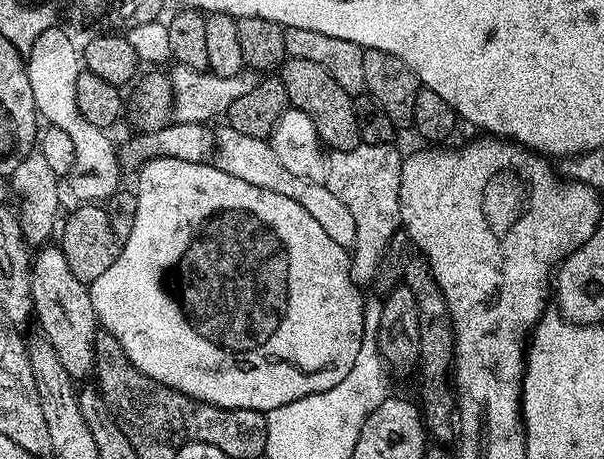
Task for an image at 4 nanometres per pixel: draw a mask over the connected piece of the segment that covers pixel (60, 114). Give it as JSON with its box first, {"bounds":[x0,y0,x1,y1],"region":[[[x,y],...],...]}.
{"bounds":[25,24,85,131],"region":[[[54,24],[35,40],[35,44],[27,51],[25,63],[38,115],[48,125],[68,131],[71,126],[85,122],[75,101],[75,85],[83,69],[81,54],[78,46],[76,48],[60,26]]]}

